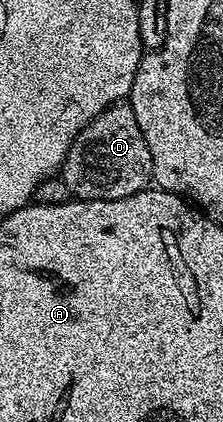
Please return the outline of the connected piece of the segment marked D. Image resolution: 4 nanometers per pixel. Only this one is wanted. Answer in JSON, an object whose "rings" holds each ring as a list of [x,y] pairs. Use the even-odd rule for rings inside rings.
{"rings":[[[129,103],[111,105],[80,132],[69,148],[59,176],[67,182],[70,197],[79,200],[127,198],[150,187],[153,178],[151,150],[147,150],[143,130],[139,130]]]}

